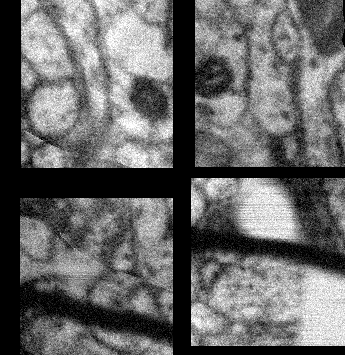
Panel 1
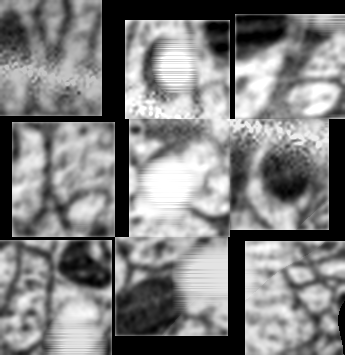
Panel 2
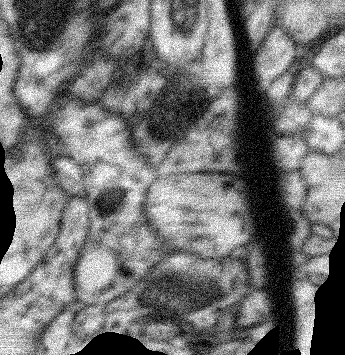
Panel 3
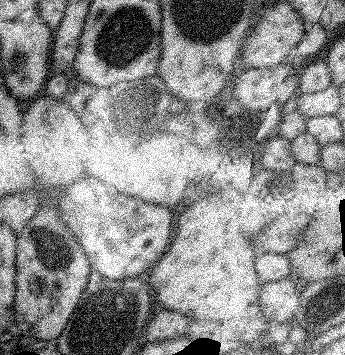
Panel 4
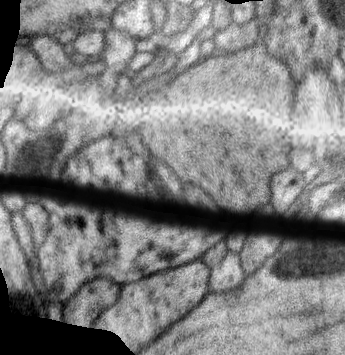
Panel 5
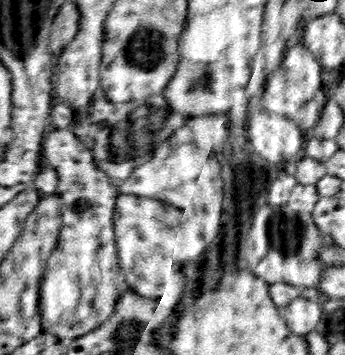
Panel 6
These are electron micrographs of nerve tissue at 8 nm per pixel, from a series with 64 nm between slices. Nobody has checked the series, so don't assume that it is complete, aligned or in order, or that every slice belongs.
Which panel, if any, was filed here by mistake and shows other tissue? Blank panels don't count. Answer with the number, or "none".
5

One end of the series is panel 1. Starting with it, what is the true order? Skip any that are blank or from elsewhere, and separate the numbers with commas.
1, 6, 3, 2, 4

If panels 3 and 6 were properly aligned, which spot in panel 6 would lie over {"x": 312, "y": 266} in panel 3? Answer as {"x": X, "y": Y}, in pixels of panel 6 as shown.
{"x": 315, "y": 283}

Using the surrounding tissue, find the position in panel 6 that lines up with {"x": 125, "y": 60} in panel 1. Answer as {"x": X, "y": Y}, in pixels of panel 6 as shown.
{"x": 232, "y": 48}

